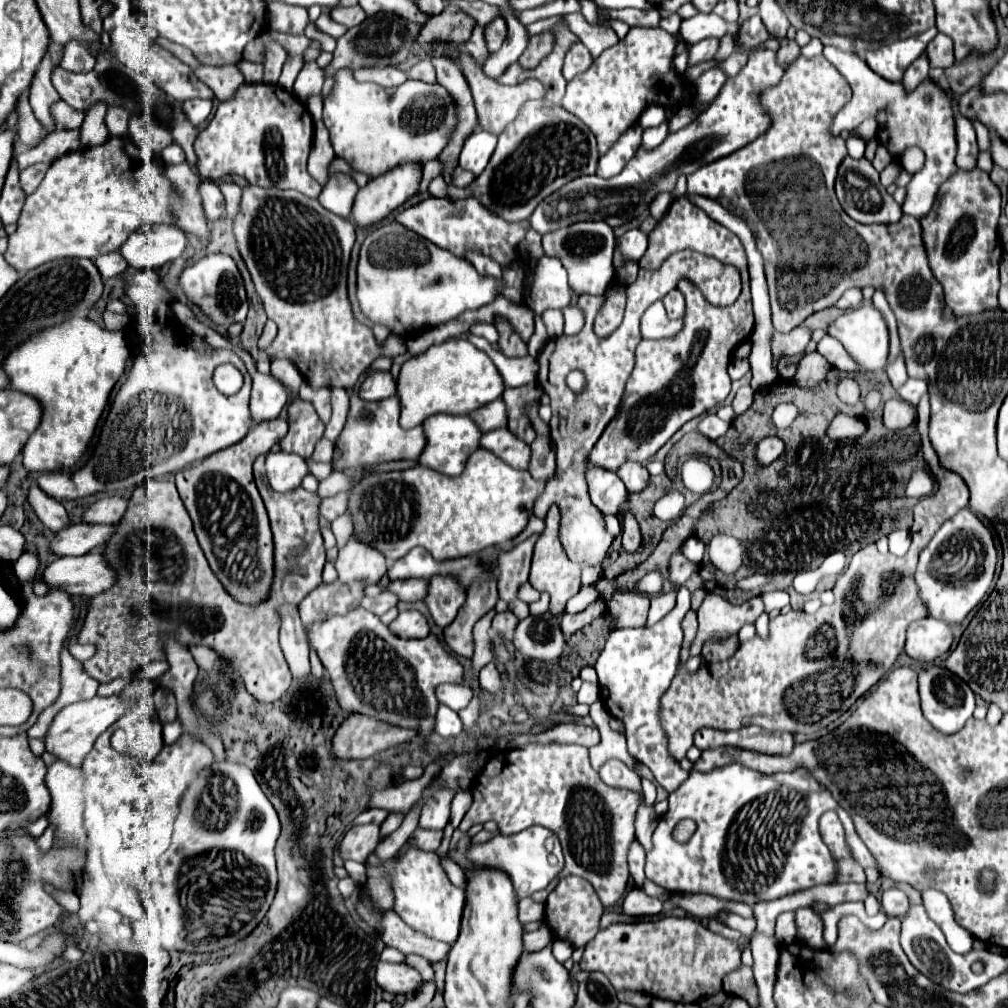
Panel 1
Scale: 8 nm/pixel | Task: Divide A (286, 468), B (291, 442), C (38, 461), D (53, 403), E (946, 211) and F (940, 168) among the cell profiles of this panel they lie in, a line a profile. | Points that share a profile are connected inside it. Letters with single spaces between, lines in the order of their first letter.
A
B
C D
E
F

